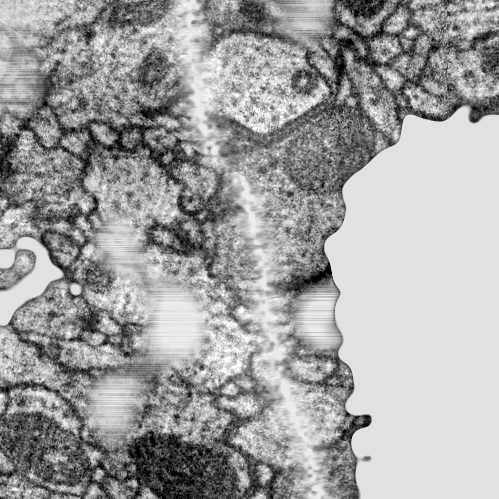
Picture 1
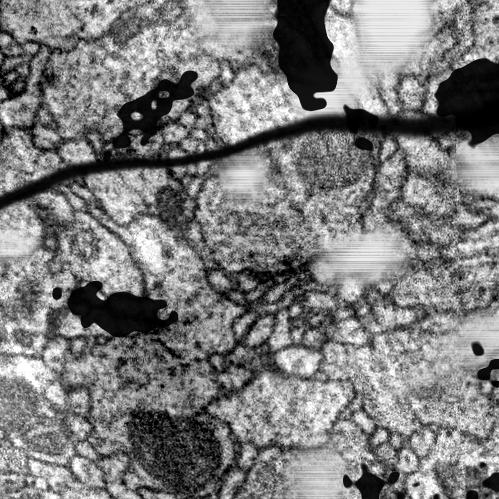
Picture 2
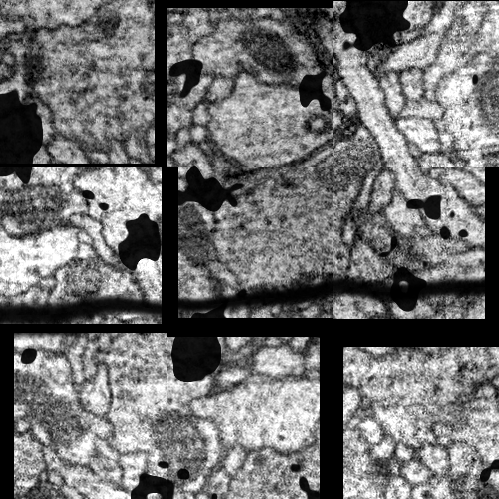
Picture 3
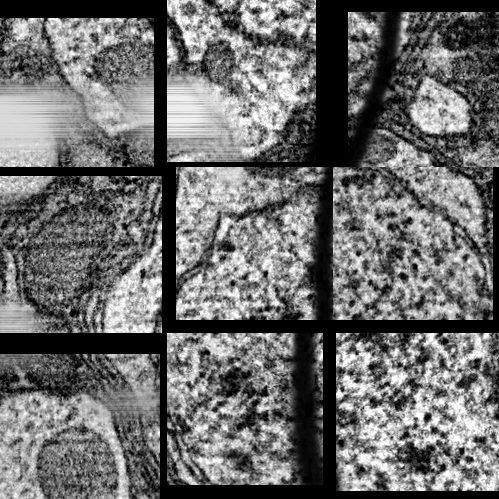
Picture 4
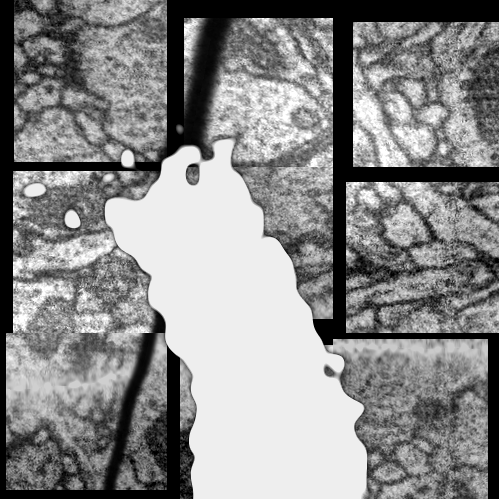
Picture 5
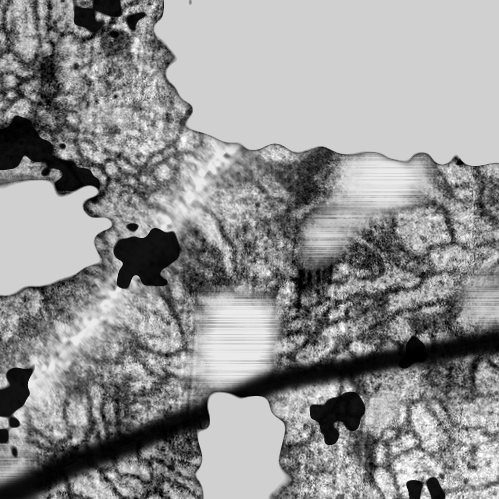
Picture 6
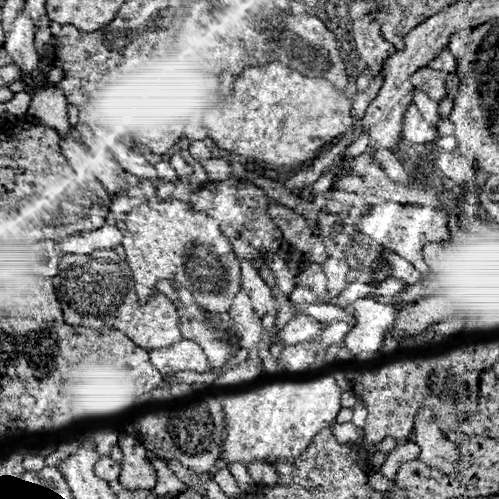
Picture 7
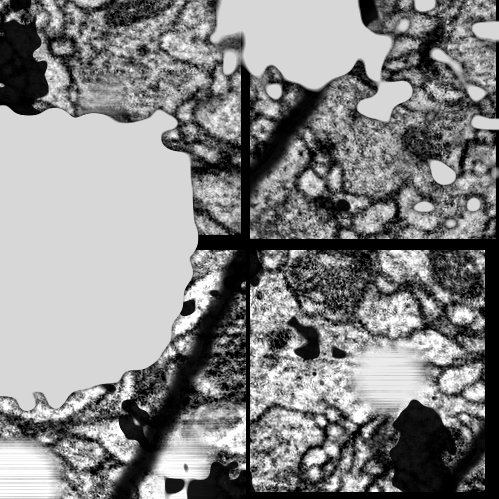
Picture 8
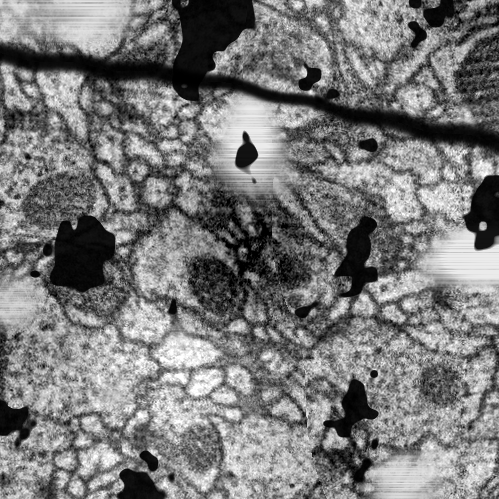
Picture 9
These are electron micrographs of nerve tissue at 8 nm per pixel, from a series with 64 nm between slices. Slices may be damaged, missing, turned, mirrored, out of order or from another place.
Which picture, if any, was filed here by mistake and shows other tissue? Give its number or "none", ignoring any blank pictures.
4

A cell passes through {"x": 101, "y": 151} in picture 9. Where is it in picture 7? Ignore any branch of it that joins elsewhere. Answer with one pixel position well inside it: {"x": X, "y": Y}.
{"x": 76, "y": 152}

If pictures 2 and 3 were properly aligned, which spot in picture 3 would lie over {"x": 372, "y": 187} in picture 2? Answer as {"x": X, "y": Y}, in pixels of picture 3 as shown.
{"x": 361, "y": 203}

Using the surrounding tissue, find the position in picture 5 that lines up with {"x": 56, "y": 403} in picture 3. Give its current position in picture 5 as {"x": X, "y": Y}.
{"x": 73, "y": 419}

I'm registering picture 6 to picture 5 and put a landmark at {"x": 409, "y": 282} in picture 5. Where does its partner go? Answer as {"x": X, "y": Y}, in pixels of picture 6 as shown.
{"x": 434, "y": 289}

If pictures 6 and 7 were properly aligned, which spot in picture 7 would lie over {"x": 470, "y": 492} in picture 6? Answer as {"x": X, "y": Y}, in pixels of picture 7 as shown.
{"x": 472, "y": 498}

